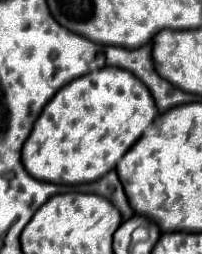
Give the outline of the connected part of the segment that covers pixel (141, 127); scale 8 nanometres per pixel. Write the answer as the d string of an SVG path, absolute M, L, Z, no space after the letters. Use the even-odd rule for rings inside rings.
M103 67L61 87L45 105L23 145L23 165L35 179L49 183L89 183L111 169L157 117L149 89L129 71Z

